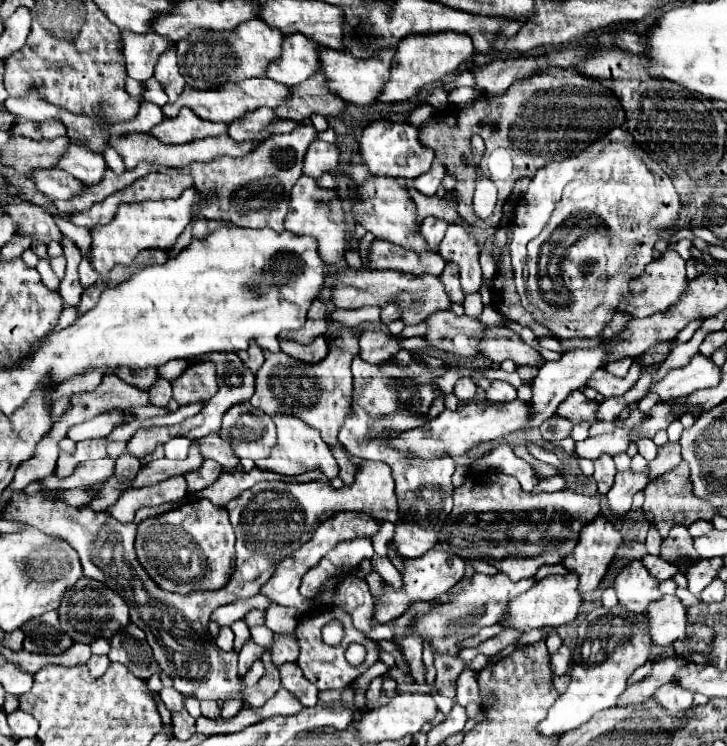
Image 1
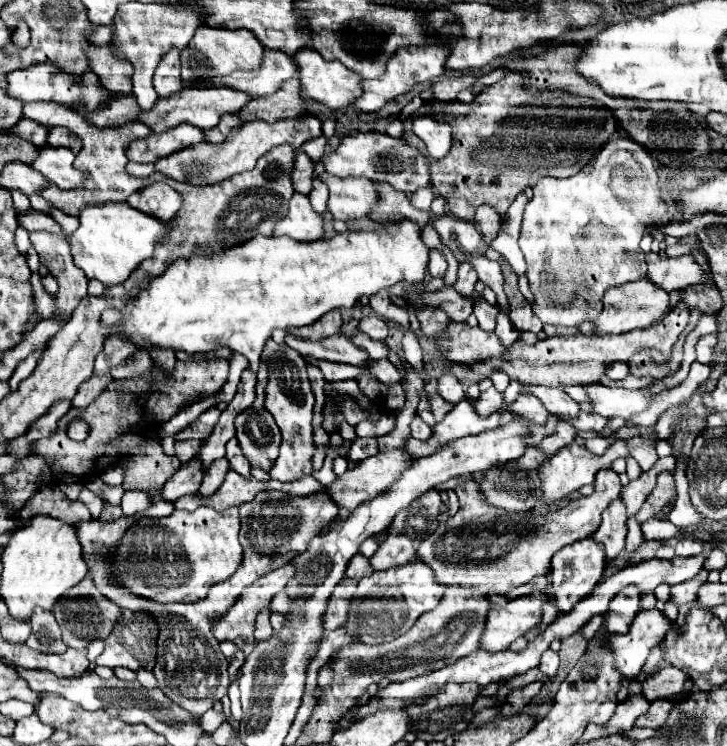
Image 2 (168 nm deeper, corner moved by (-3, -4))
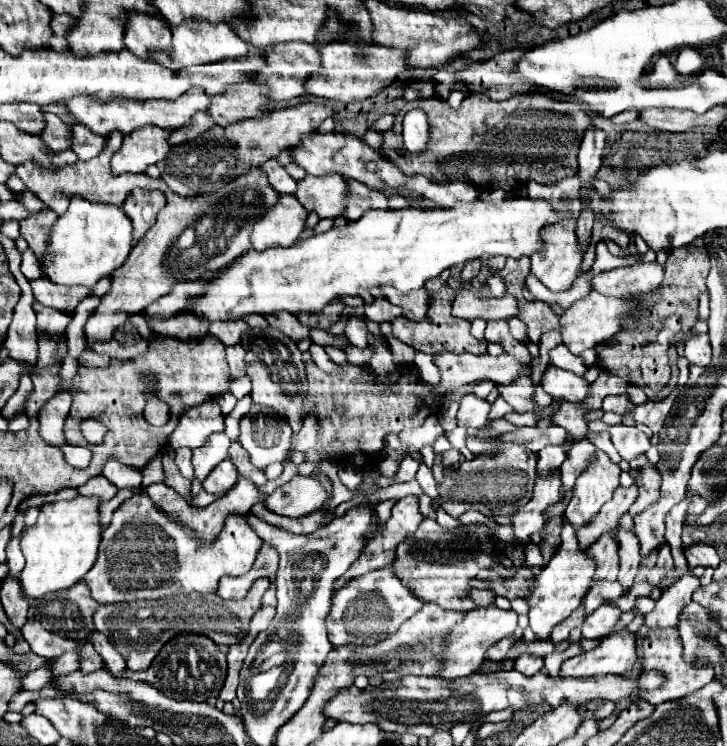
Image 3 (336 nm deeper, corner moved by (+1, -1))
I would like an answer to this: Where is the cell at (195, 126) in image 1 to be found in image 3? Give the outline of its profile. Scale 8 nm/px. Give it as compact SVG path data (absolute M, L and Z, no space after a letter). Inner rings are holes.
M145 126L141 130L135 130L133 134L127 134L123 138L121 148L111 158L113 174L123 172L145 172L149 164L155 164L167 156L171 150L169 134L173 130L161 130L157 126Z

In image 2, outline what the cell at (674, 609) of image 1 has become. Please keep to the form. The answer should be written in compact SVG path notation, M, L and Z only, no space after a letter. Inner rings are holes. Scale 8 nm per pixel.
M643 611L633 619L629 633L603 639L615 657L613 667L625 677L623 684L641 673L649 651L655 645L661 645L667 631L673 627L673 621L669 621L661 611Z

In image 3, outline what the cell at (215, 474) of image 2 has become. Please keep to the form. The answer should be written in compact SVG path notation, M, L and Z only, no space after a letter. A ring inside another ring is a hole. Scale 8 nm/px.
M225 460L215 466L215 470L205 478L203 490L209 494L221 494L229 490L237 482L237 468L231 464L231 460Z

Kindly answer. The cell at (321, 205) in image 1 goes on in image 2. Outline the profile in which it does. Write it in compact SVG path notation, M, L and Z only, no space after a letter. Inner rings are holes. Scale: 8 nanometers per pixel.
M295 193L289 203L289 213L277 221L273 235L287 235L295 241L317 241L325 237L323 217L311 209L307 195Z

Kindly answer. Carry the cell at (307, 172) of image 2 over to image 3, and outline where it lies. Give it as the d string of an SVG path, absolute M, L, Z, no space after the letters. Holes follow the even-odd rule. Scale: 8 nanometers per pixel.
M277 158L267 160L265 164L261 164L261 168L267 172L271 186L279 192L279 194L295 194L297 192L297 180L289 176L289 172L285 170L285 166L281 166L277 162Z

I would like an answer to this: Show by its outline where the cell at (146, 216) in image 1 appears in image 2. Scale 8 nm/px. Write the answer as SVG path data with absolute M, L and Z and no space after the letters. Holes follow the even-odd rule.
M105 203L105 205L87 205L79 213L79 229L69 235L71 255L79 269L83 269L87 279L97 279L103 285L119 285L139 267L141 261L153 255L157 243L167 237L169 227L139 213L127 203Z

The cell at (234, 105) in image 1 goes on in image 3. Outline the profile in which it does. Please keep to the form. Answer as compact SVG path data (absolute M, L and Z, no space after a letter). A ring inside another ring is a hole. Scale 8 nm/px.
M191 88L177 100L125 100L125 98L115 98L115 100L97 100L97 98L87 98L87 96L75 96L65 100L67 108L73 112L75 120L79 124L89 126L95 134L99 136L109 136L113 130L121 130L123 134L131 134L133 130L139 130L143 126L159 126L159 128L181 128L191 122L193 114L205 112L209 108L209 96L203 90Z

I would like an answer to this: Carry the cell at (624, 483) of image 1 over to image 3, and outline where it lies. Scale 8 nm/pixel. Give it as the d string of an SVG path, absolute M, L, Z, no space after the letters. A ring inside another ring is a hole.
M611 532L601 534L601 538L587 548L587 554L595 558L597 570L595 570L595 580L617 580L617 568L619 568L619 558L617 558L619 542Z

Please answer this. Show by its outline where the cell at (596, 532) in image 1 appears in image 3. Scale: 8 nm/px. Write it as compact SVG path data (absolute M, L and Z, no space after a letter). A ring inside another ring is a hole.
M565 522L561 532L561 544L553 552L547 566L535 576L537 584L533 586L533 594L527 598L529 602L529 626L539 640L547 640L551 630L563 622L573 610L581 606L583 596L593 584L593 560L587 556L587 550L577 546L575 530Z

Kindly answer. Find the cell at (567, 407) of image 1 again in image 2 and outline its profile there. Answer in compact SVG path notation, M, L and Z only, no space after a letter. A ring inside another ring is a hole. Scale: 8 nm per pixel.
M527 387L525 391L533 397L537 397L547 407L547 411L551 411L551 413L561 413L561 415L575 417L577 411L579 411L579 405L573 399L569 399L565 395L565 391L545 389L545 387Z

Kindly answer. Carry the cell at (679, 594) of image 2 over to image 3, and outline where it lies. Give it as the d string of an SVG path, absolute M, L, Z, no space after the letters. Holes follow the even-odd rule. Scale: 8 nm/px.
M685 574L673 586L665 588L661 598L655 604L655 610L645 616L645 624L649 628L669 628L677 626L677 616L691 602L691 594L699 586L699 578L693 574Z

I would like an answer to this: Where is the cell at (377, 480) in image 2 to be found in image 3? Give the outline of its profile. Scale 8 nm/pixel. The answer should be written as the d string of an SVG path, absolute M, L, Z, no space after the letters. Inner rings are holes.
M297 474L291 482L279 486L271 496L267 496L265 508L289 518L301 518L315 510L323 510L329 502L331 494L323 484L319 484L319 480Z

